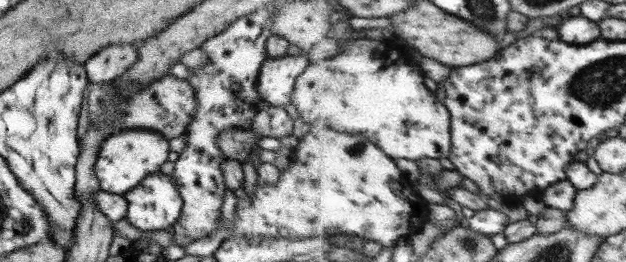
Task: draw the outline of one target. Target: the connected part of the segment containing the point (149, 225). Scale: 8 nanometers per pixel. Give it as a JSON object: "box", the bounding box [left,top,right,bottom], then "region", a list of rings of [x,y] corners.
{"box":[123,171,183,232],"region":[[[160,171],[144,177],[138,185],[123,193],[123,197],[127,201],[125,218],[141,232],[170,229],[180,215],[183,202],[172,175],[164,175]]]}

